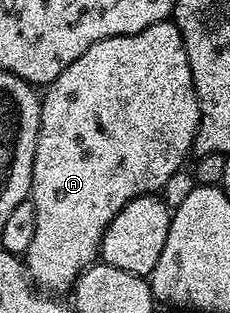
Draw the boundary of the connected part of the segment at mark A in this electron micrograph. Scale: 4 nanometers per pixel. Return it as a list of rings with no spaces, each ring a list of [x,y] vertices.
[[[170,20],[152,24],[135,34],[116,36],[92,44],[92,48],[88,48],[88,52],[84,52],[84,56],[72,60],[72,64],[68,64],[68,68],[64,68],[64,72],[60,72],[60,76],[56,76],[56,80],[45,87],[41,99],[40,128],[36,140],[36,152],[32,164],[32,184],[30,185],[32,201],[36,208],[36,236],[32,236],[32,244],[28,244],[24,255],[24,265],[26,273],[30,276],[30,281],[39,290],[49,292],[54,296],[62,296],[65,290],[67,293],[73,287],[78,277],[82,275],[82,271],[99,261],[102,237],[108,224],[120,212],[120,208],[124,208],[124,204],[128,204],[134,198],[142,198],[145,194],[157,195],[164,188],[164,184],[168,184],[168,176],[172,176],[177,170],[181,170],[187,165],[186,157],[191,157],[194,149],[194,137],[200,124],[200,108],[198,107],[198,97],[194,91],[192,68],[188,64],[188,56],[184,52],[182,33]]]

